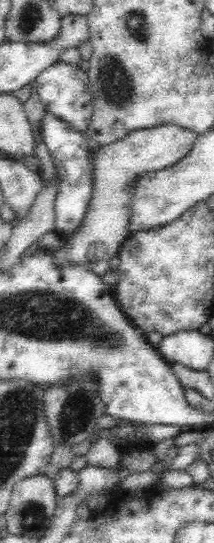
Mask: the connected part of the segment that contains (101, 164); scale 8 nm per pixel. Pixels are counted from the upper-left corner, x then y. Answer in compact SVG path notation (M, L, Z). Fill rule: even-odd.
M158 125L147 129L138 129L129 132L124 138L111 142L109 145L101 145L94 156L93 164L93 192L90 198L90 206L86 210L86 217L83 219L83 226L74 236L64 236L68 244L60 248L55 254L55 264L76 264L77 266L86 266L87 270L103 275L110 271L108 262L119 255L122 244L127 240L128 222L130 222L129 212L129 192L131 191L131 182L142 173L162 170L181 158L184 158L194 146L198 133L178 125Z

